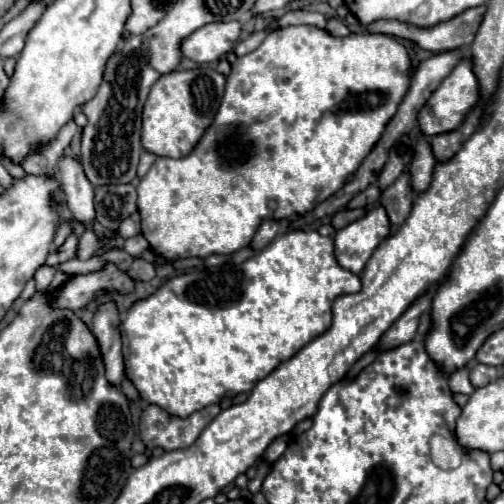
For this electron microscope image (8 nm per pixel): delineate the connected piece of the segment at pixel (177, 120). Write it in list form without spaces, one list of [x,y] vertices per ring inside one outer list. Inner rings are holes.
[[[198,66],[194,70],[174,70],[158,78],[142,114],[142,146],[156,156],[186,156],[194,144],[198,144],[204,130],[214,120],[218,104],[222,102],[226,78],[210,66]]]

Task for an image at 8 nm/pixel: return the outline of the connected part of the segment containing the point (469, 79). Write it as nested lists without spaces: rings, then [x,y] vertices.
[[[462,58],[452,72],[440,82],[440,86],[432,92],[432,96],[428,98],[428,102],[424,104],[424,108],[418,112],[418,124],[424,136],[434,136],[438,132],[450,132],[450,128],[458,128],[458,120],[462,120],[462,116],[466,116],[466,112],[470,112],[470,108],[474,106],[474,100],[478,100],[478,78],[472,70],[472,60],[470,58]]]

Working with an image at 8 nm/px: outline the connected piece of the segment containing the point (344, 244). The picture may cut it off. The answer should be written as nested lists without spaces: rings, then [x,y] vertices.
[[[374,206],[364,218],[338,230],[334,236],[336,260],[342,268],[360,274],[374,248],[388,236],[390,220],[382,206]]]

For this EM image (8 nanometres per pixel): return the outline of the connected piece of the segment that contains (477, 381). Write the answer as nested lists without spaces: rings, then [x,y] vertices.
[[[472,364],[472,370],[470,370],[472,386],[480,388],[482,384],[488,384],[490,380],[496,380],[496,378],[498,378],[498,370],[496,368],[486,366],[486,364]]]

